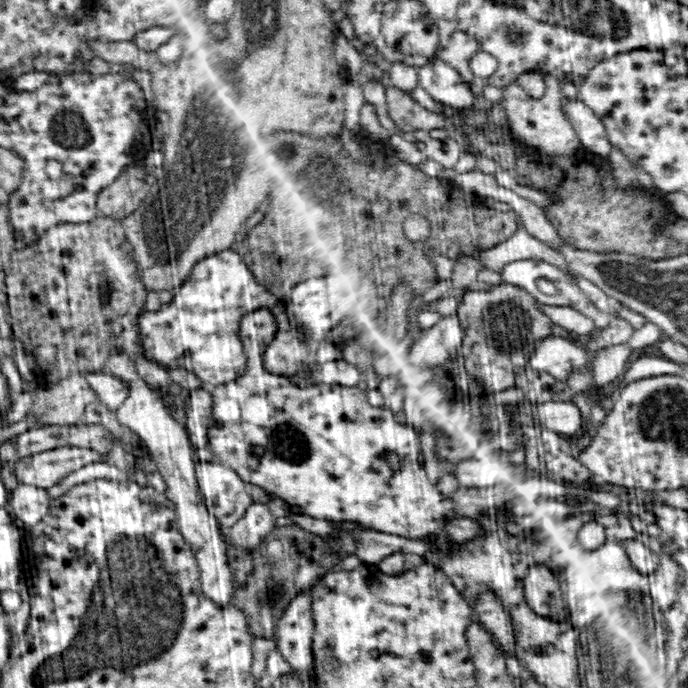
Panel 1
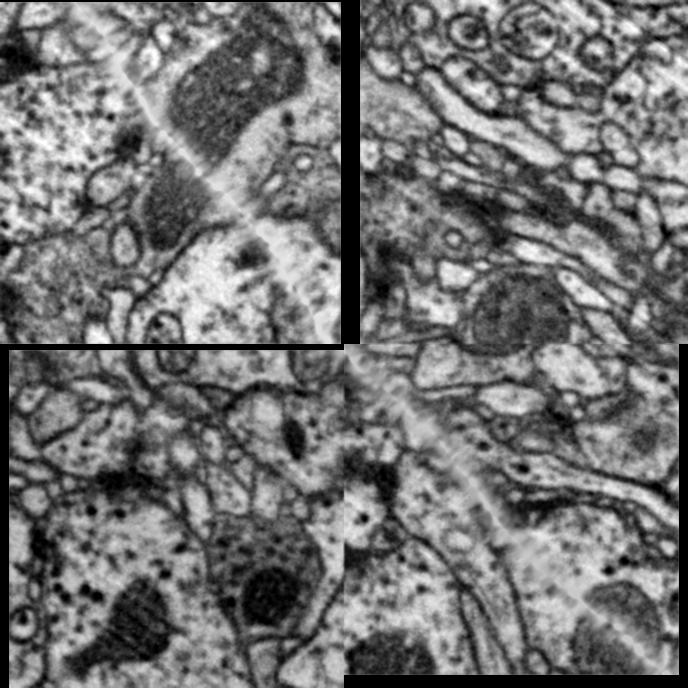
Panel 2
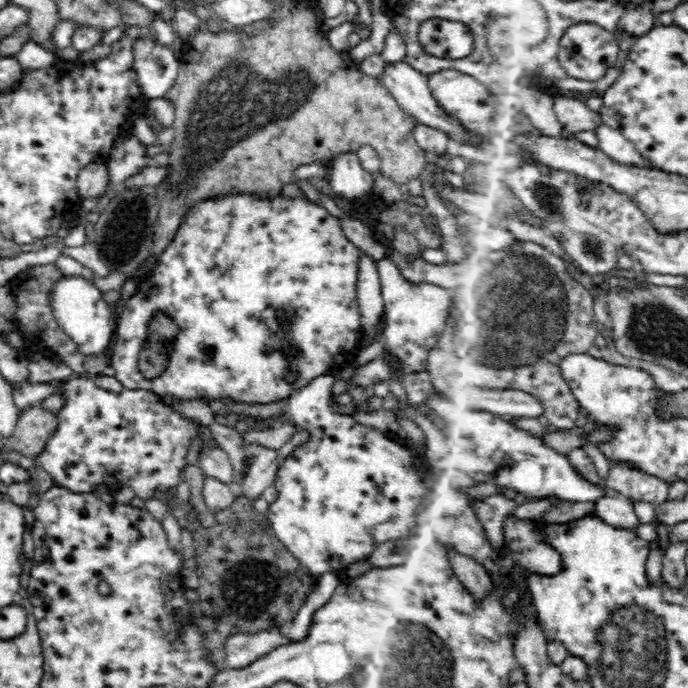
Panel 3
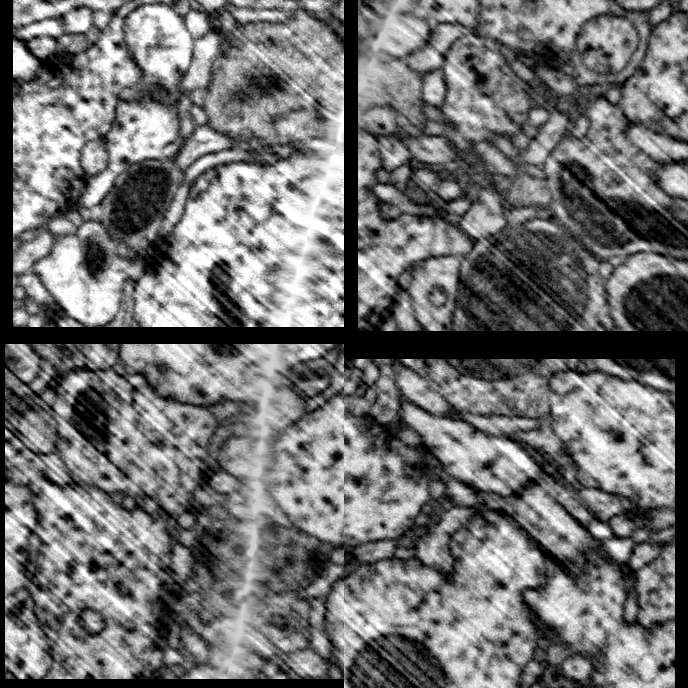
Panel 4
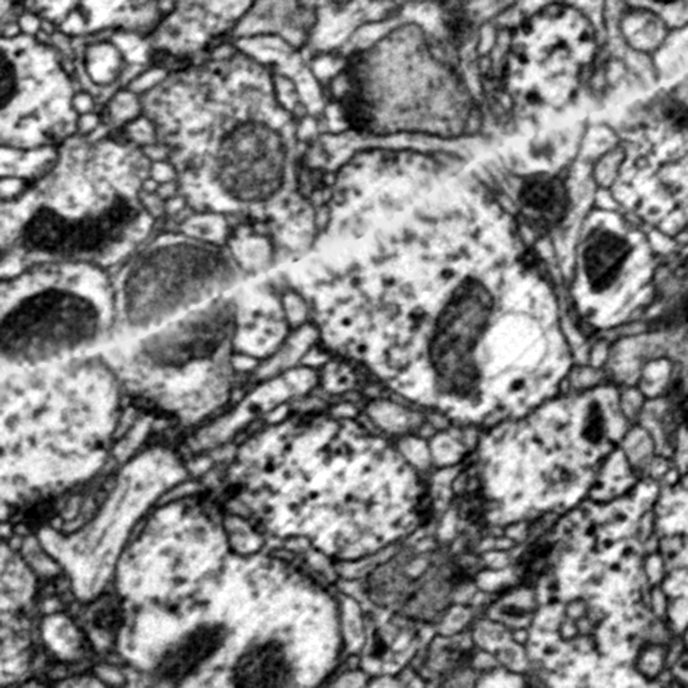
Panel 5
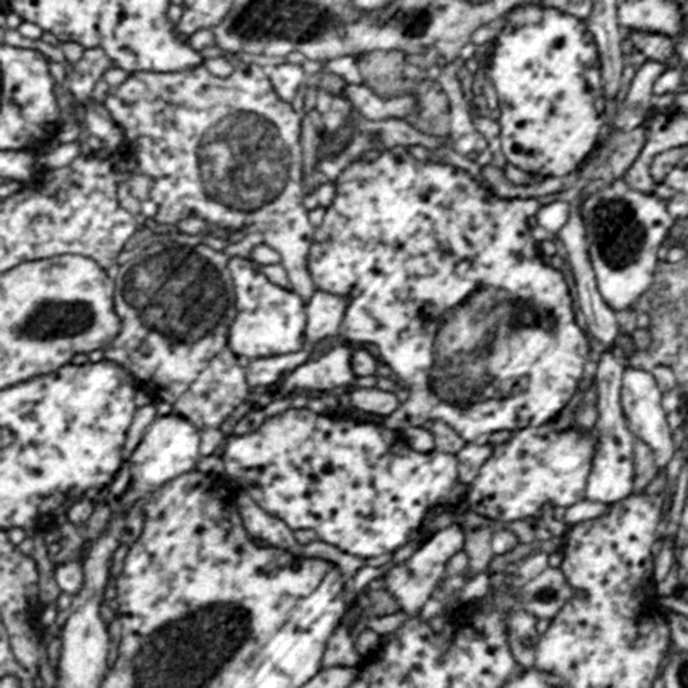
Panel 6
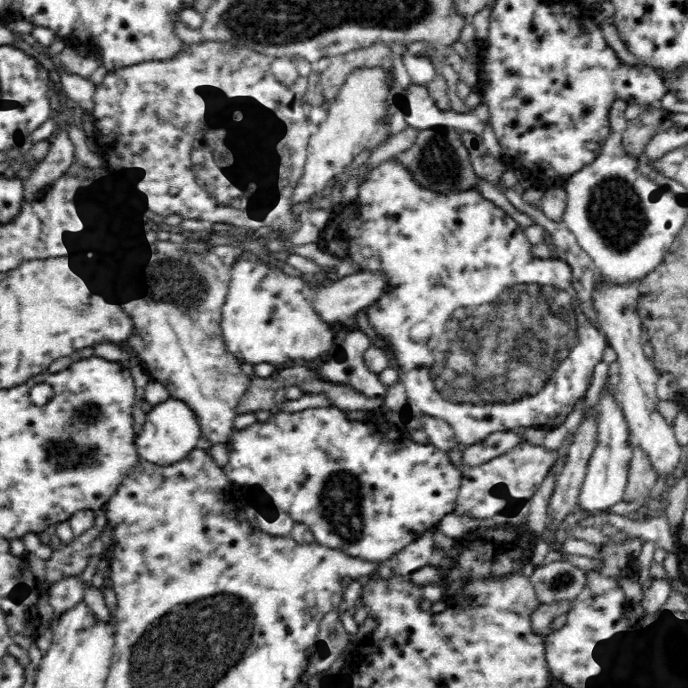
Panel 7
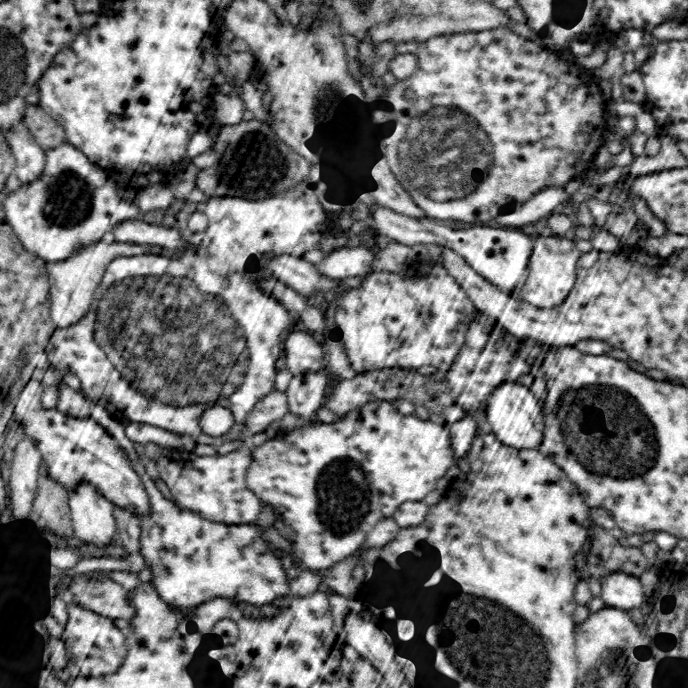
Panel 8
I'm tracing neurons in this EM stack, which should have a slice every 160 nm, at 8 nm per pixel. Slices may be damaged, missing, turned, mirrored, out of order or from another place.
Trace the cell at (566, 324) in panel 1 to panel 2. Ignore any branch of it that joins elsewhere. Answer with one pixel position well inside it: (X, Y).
(604, 326)

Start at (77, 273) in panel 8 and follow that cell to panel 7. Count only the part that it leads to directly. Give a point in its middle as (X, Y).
(616, 305)

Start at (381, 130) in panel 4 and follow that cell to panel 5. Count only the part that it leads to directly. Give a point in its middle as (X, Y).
(269, 50)

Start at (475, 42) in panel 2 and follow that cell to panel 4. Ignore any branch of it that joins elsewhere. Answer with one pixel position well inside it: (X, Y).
(448, 2)

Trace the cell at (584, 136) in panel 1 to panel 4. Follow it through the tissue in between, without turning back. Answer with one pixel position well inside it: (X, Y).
(665, 150)

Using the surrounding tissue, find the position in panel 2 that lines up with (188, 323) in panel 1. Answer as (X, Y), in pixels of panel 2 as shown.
(183, 322)

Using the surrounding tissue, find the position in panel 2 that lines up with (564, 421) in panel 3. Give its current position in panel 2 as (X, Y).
(548, 411)

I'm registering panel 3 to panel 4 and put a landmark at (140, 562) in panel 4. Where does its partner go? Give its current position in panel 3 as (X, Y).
(136, 573)

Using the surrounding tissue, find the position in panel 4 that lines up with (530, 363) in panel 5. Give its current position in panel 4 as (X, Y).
(151, 357)

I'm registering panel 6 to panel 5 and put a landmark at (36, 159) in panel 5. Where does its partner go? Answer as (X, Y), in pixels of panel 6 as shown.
(28, 163)

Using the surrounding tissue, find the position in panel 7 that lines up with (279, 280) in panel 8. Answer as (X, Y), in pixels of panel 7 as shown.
(408, 280)

